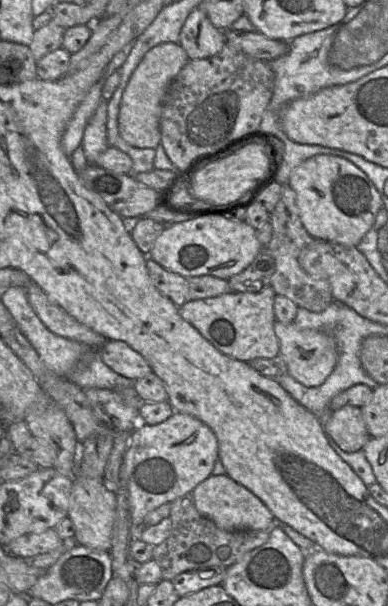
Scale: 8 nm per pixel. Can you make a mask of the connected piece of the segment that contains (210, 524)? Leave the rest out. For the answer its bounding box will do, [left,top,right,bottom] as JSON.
[152,494,270,581]

